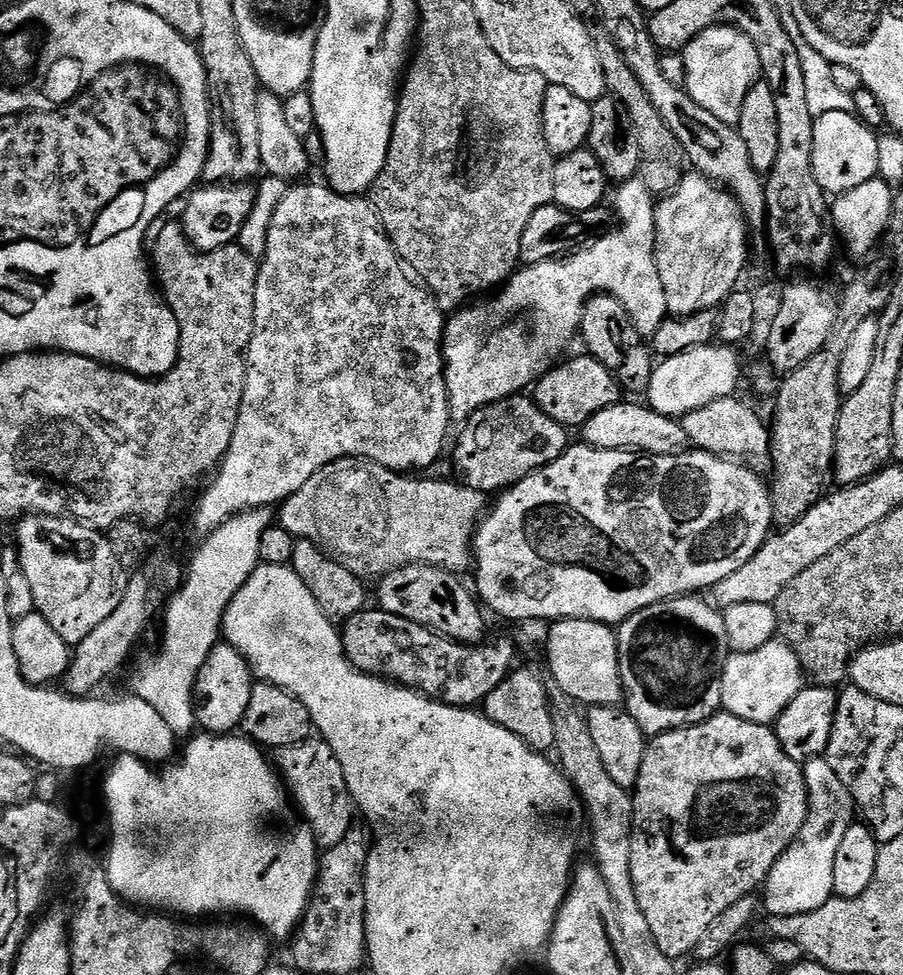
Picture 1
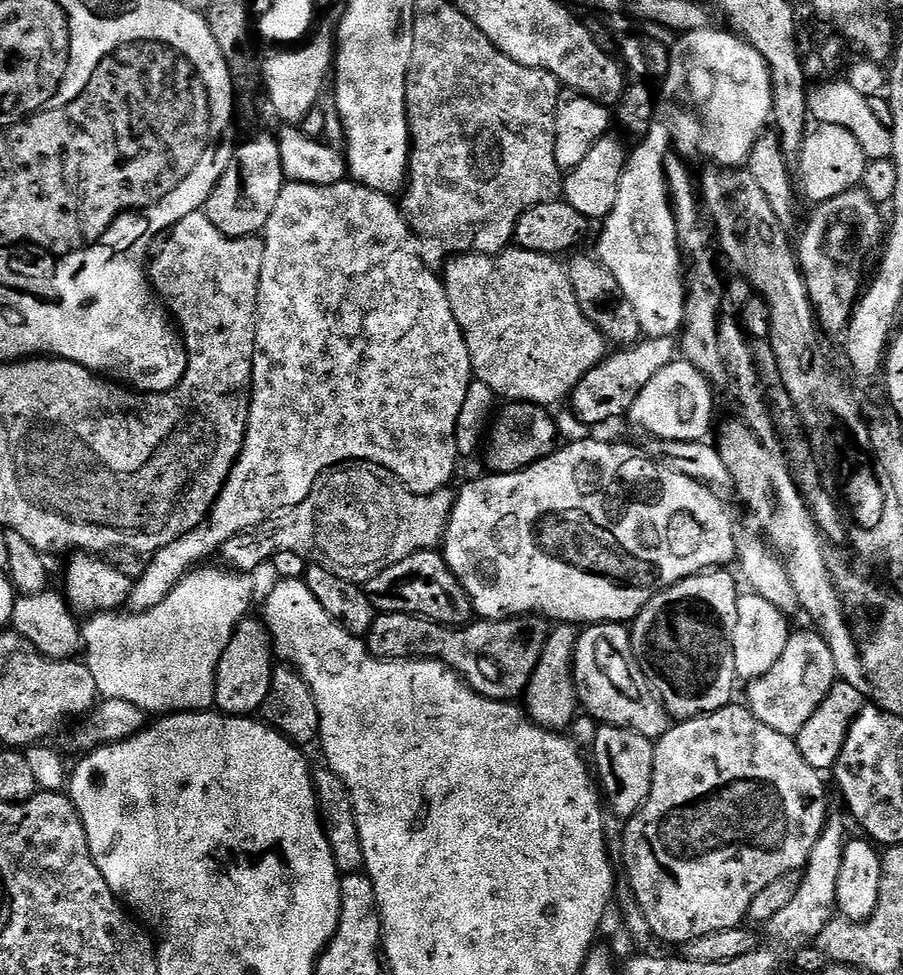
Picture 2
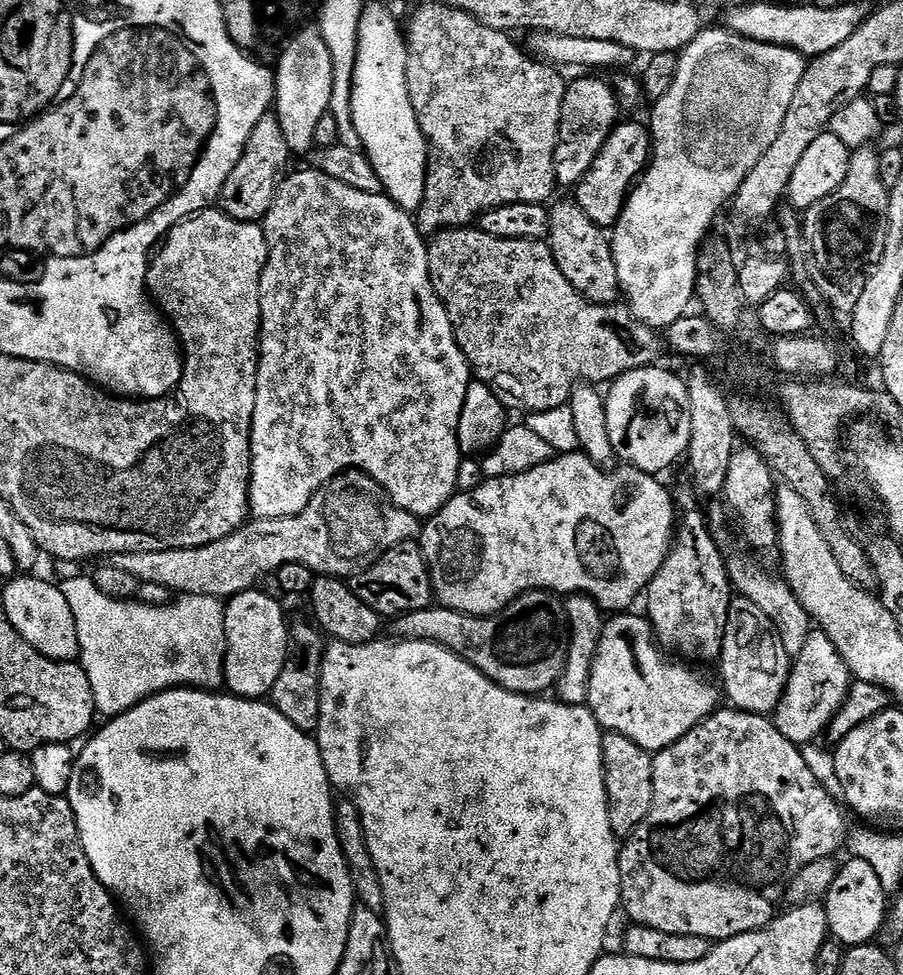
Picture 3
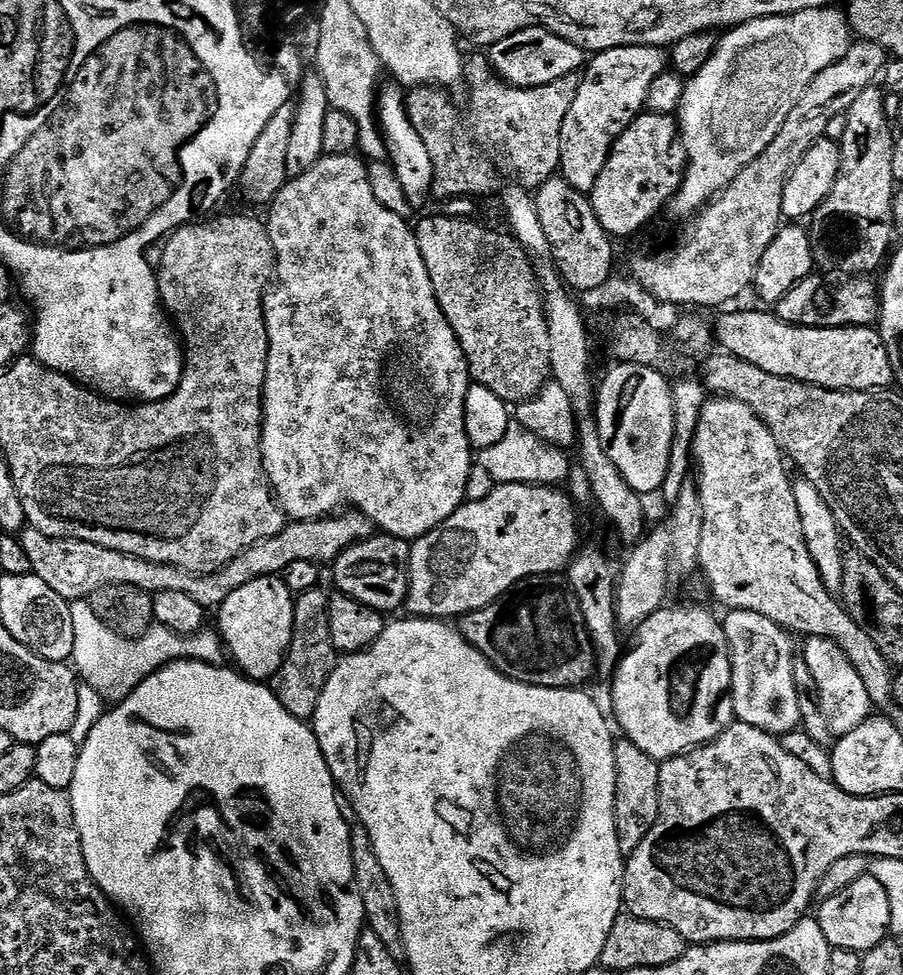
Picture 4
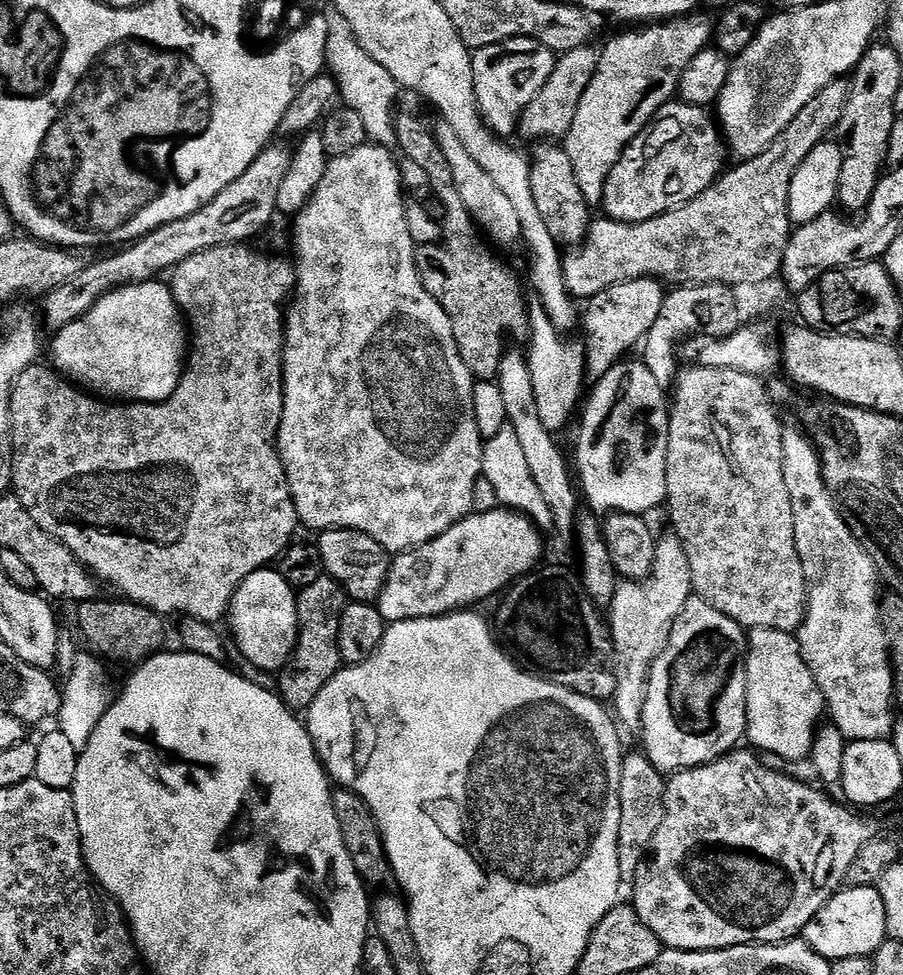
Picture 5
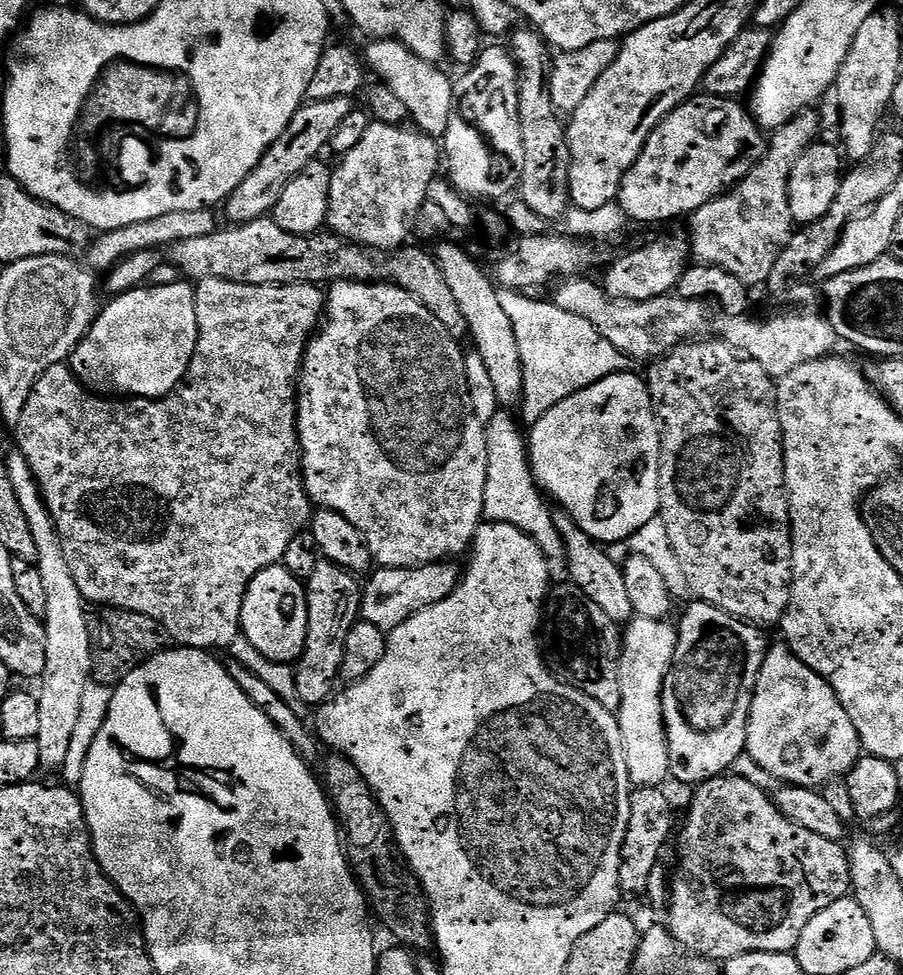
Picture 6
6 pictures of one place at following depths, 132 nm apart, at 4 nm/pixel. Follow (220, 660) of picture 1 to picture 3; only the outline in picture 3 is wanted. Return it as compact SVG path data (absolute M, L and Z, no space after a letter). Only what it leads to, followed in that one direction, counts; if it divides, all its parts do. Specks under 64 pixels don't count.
M260 591L243 592L224 604L228 647L224 655L224 688L241 700L263 701L271 697L288 657L290 620L284 617L284 608L274 597Z

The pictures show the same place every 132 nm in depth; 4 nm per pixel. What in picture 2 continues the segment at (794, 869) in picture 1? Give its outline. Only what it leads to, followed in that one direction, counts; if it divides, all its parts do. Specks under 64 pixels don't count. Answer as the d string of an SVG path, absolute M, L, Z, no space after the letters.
M836 818L829 819L824 826L824 833L818 838L814 850L810 854L808 864L802 870L800 885L790 898L790 904L778 910L774 918L766 926L766 932L777 936L784 944L804 946L815 941L820 931L833 919L836 908L836 891L838 890L838 870L842 870L842 854L846 835L844 836L844 824Z

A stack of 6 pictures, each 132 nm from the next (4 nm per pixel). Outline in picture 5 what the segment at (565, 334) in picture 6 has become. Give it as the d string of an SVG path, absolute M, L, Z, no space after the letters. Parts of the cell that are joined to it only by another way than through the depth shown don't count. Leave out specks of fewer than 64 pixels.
M539 306L533 307L528 313L528 332L526 355L530 378L534 378L534 402L538 402L538 418L542 418L542 426L546 426L548 432L560 434L567 426L568 419L577 415L581 403L580 391L586 385L584 345L577 341L575 344L568 340L572 338L565 338L557 332L548 315Z

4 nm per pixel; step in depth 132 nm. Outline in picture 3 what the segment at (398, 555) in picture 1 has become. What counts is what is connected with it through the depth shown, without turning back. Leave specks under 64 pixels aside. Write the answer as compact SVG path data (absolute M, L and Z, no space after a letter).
M349 470L334 476L330 482L321 486L314 498L302 510L286 518L273 520L257 520L245 523L234 534L222 538L218 542L210 542L197 548L179 548L178 550L150 550L149 552L122 552L115 557L118 570L126 570L138 578L141 585L157 584L160 588L169 588L172 594L186 596L213 596L221 602L229 598L255 589L263 576L271 577L282 566L287 564L304 564L316 576L339 576L351 578L356 573L366 570L386 550L398 546L407 540L416 540L422 527L421 517L402 510L389 496L384 487L374 477L365 472Z

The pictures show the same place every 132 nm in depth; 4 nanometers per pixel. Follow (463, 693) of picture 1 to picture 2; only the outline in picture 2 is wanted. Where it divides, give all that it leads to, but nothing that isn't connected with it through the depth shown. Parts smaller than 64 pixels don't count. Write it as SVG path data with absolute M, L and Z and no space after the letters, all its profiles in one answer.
M382 612L370 626L366 643L369 654L378 660L438 660L480 696L512 702L528 689L549 631L549 621L535 614L449 626L405 612Z

